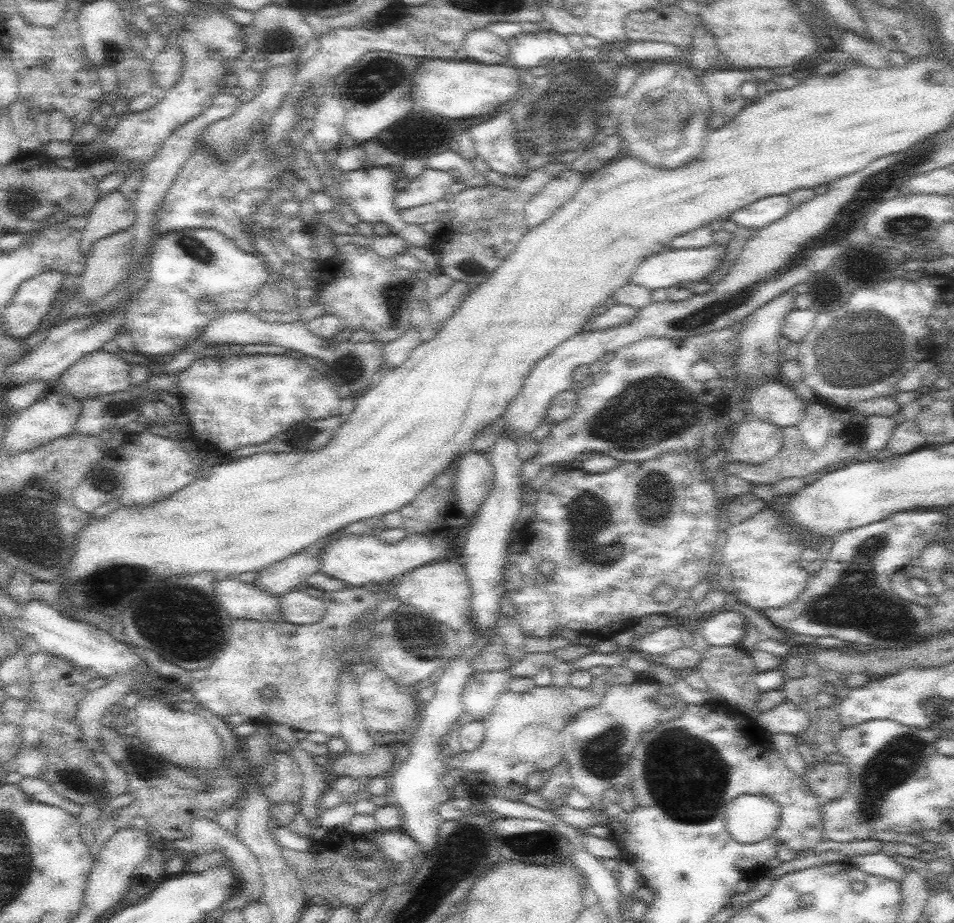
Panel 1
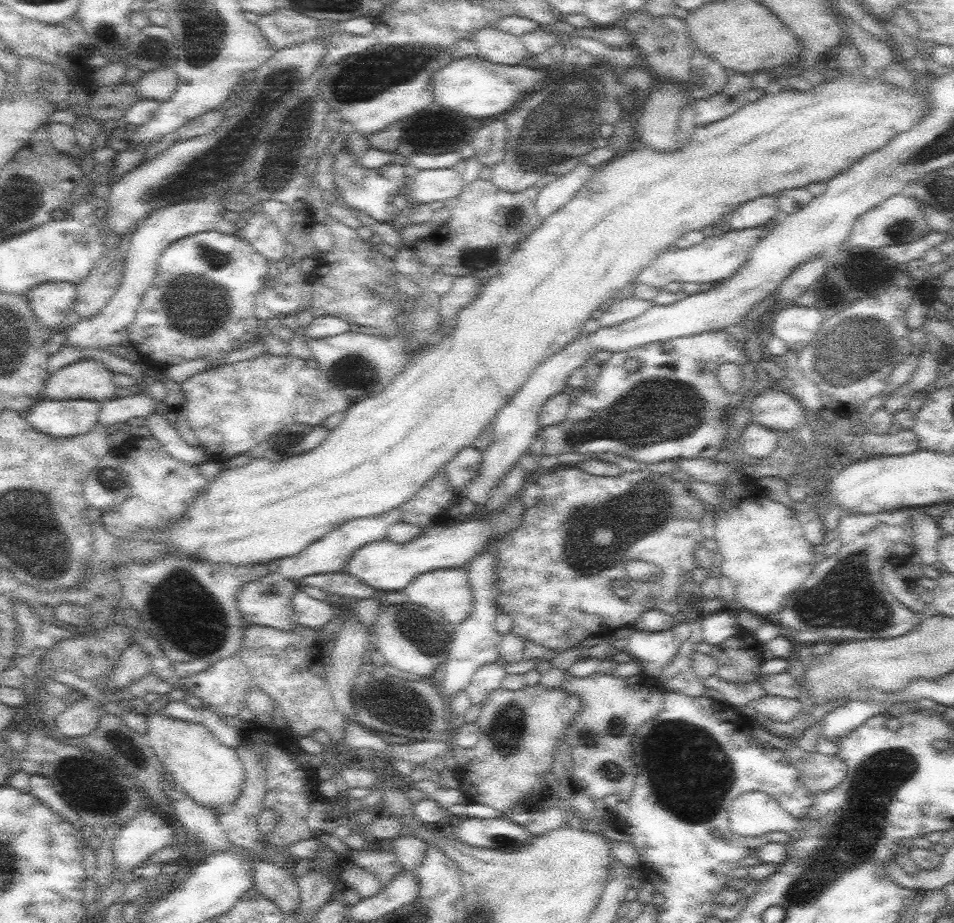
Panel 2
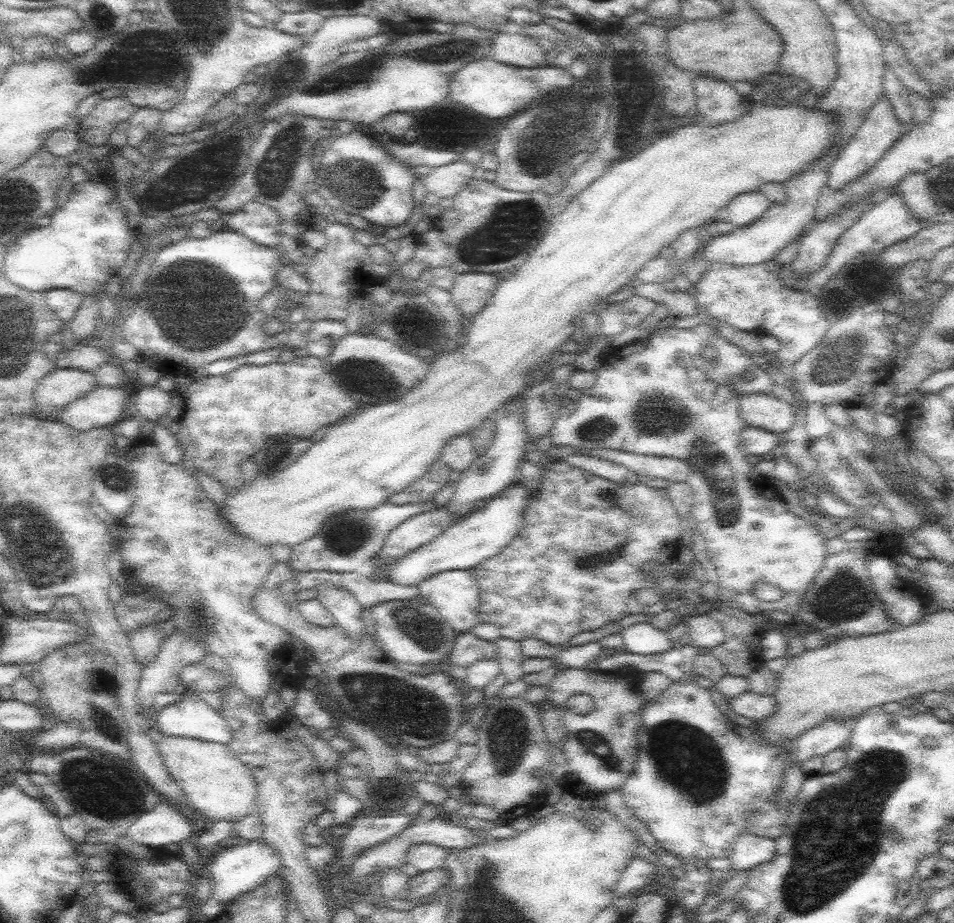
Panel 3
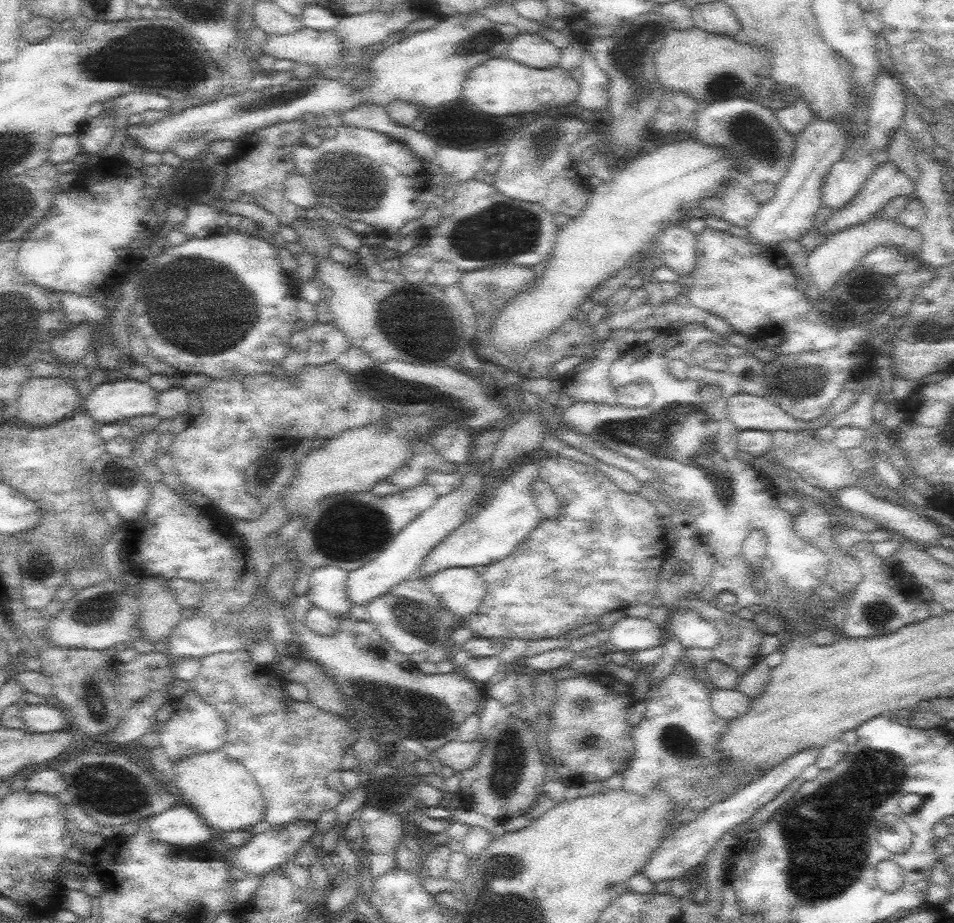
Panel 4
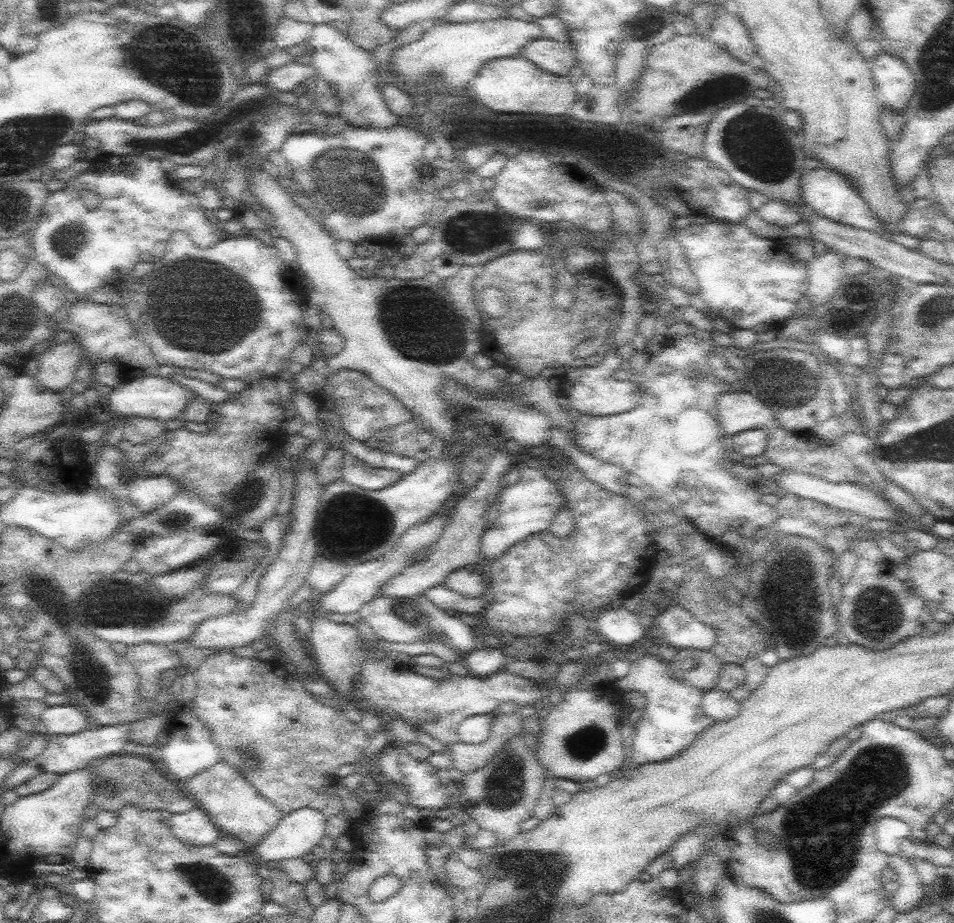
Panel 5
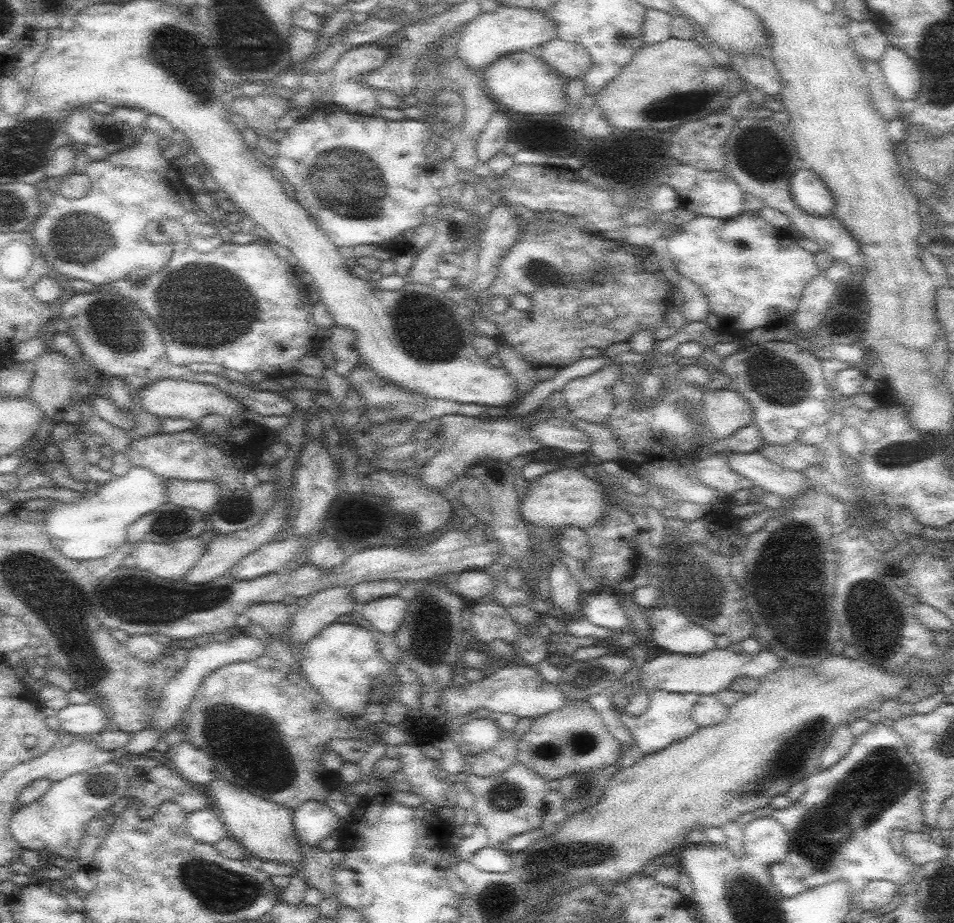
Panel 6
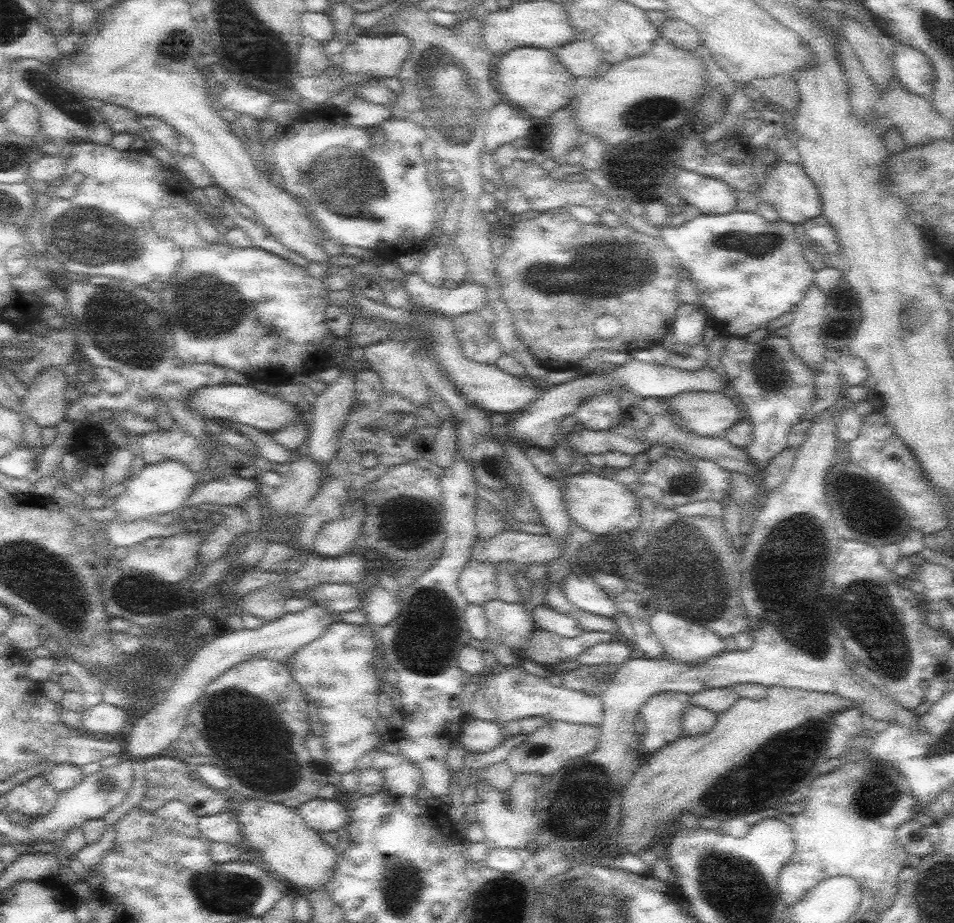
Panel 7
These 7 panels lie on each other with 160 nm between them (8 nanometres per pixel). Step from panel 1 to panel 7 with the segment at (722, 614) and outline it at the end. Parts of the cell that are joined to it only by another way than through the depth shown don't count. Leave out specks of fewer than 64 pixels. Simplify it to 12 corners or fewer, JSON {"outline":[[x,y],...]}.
{"outline":[[673,612],[650,626],[670,660],[700,664],[725,651],[716,632]]}

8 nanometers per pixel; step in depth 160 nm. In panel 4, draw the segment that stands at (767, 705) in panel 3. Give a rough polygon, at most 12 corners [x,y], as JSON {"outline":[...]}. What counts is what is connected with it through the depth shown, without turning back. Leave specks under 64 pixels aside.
{"outline":[[712,690],[712,710],[724,720],[746,714],[753,700],[734,690]]}

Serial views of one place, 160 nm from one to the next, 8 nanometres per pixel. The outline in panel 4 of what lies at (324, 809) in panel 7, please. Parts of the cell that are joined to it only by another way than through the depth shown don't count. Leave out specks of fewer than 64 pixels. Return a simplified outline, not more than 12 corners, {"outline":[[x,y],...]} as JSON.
{"outline":[[294,820],[256,834],[228,856],[264,877],[295,858],[317,824]]}

